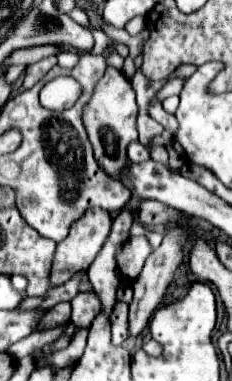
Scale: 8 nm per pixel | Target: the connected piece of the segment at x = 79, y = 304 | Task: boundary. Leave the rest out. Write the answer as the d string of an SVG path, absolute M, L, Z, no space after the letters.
M78 294L76 298L72 298L72 322L78 328L88 328L90 320L94 320L94 316L100 312L100 300L94 294Z

